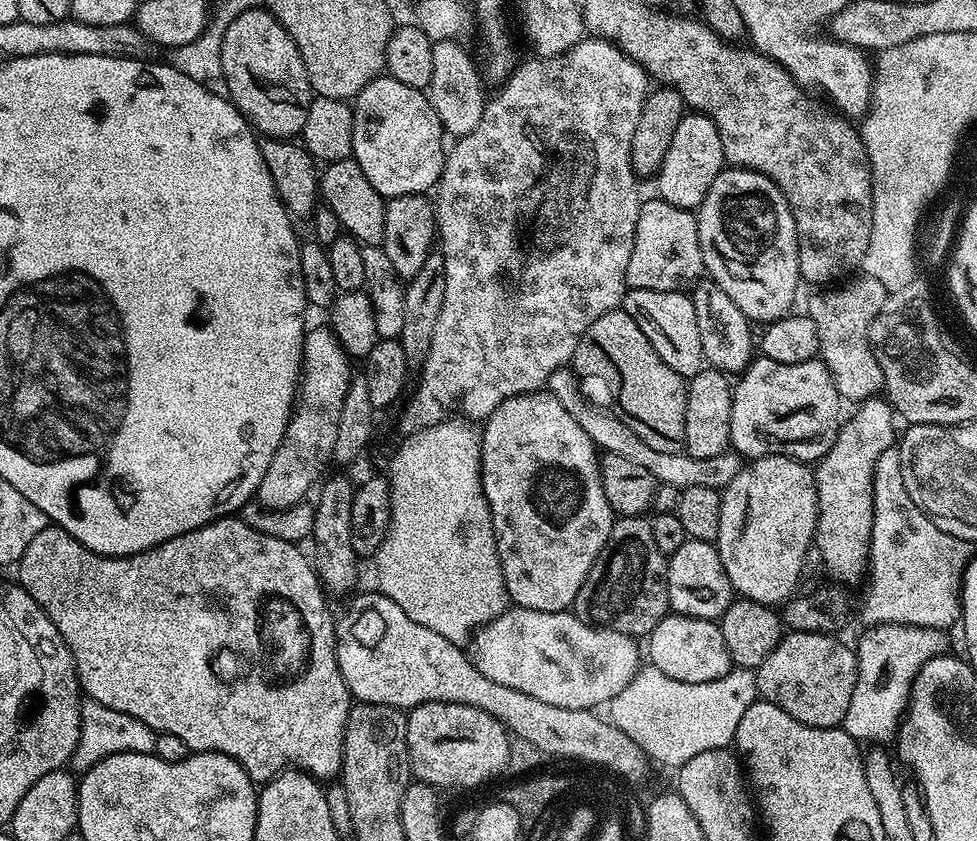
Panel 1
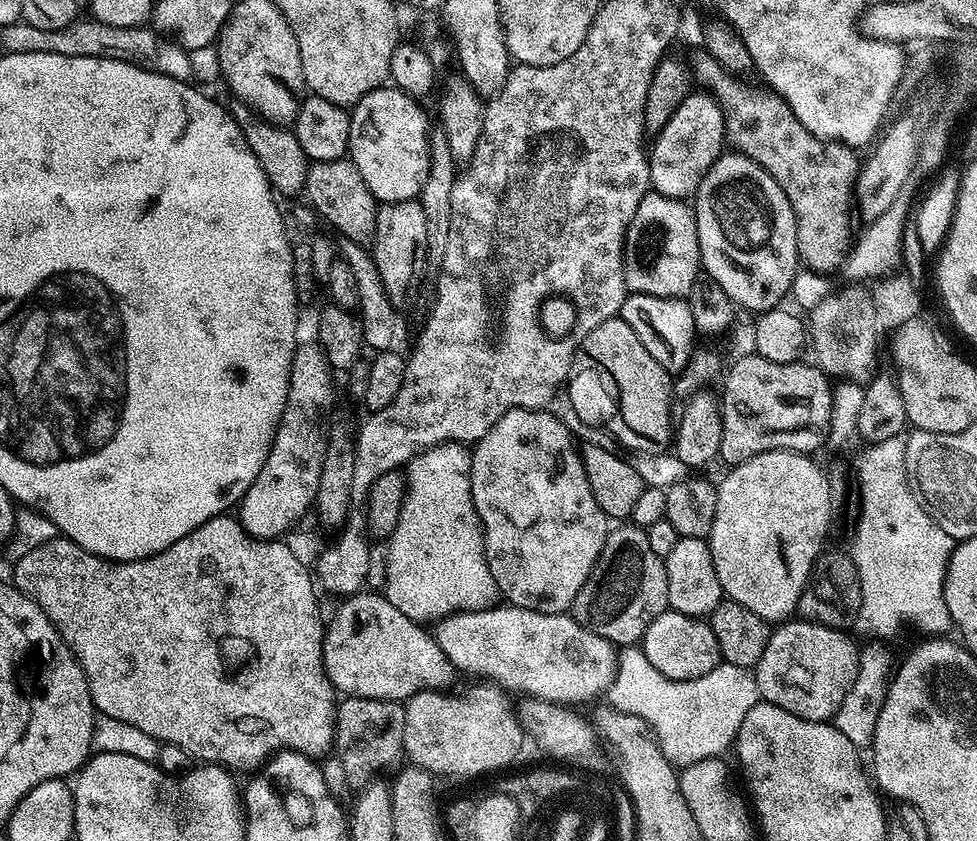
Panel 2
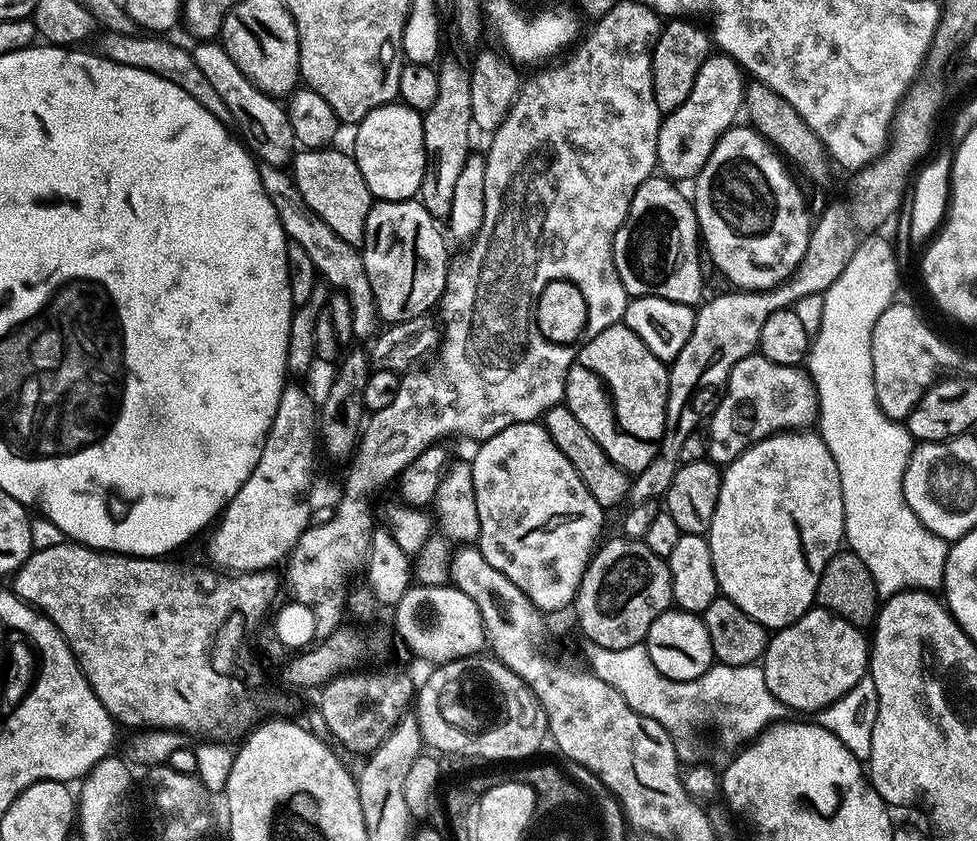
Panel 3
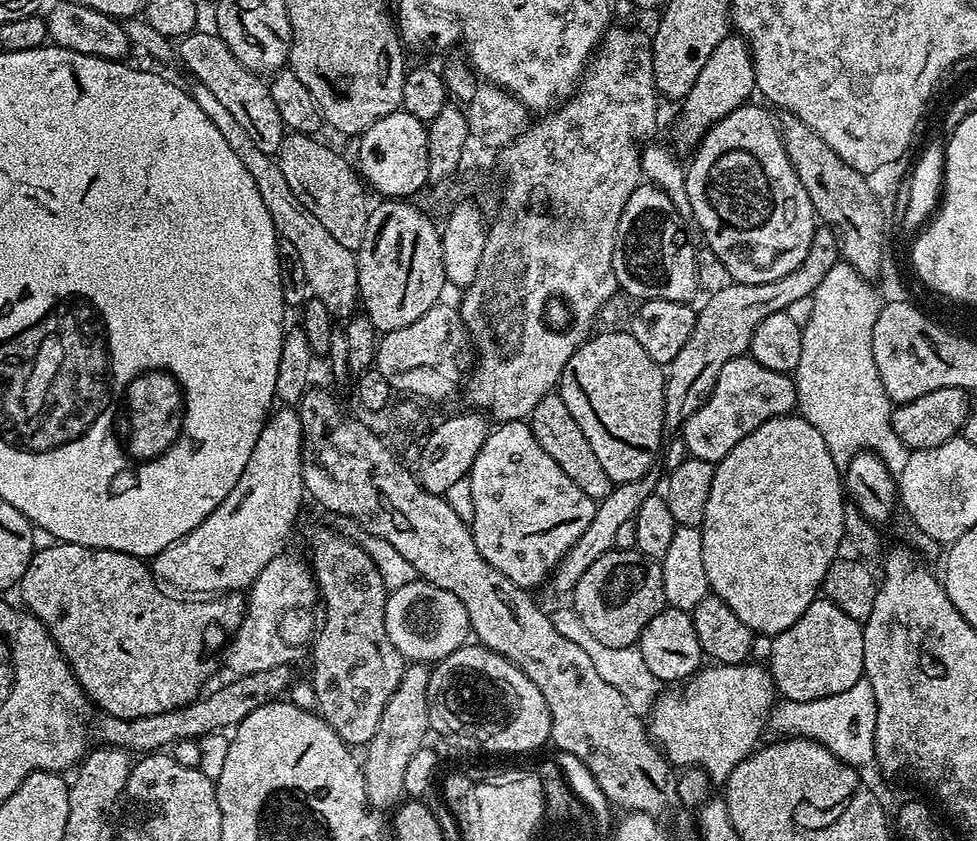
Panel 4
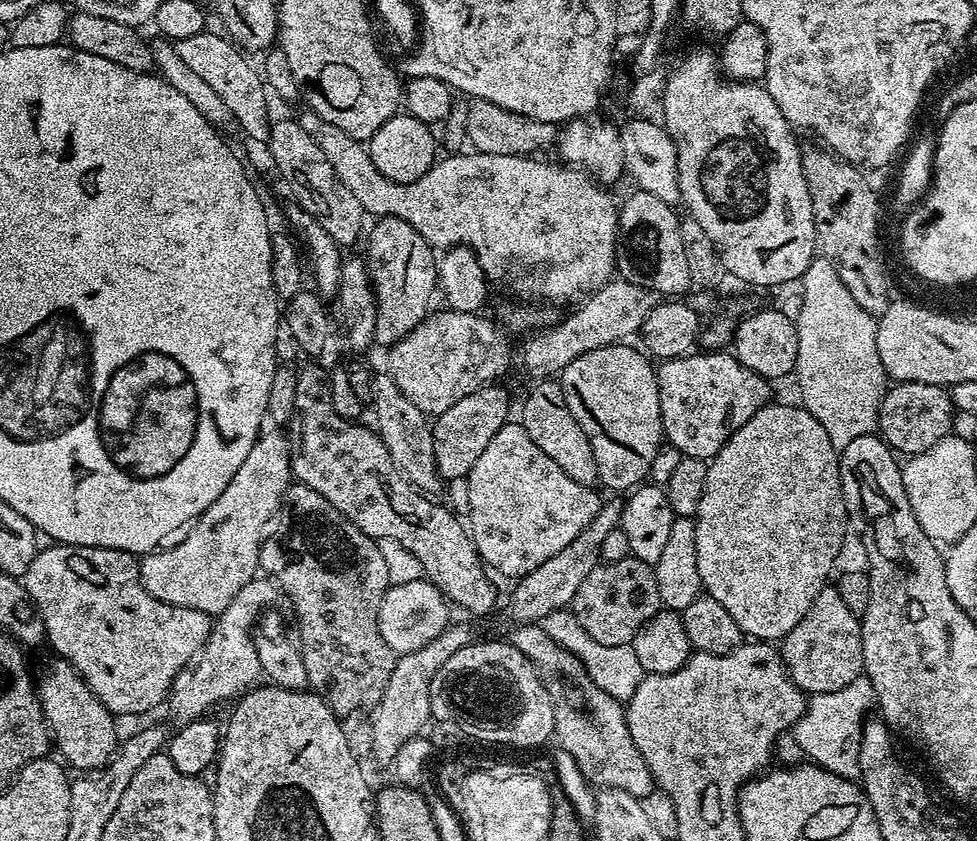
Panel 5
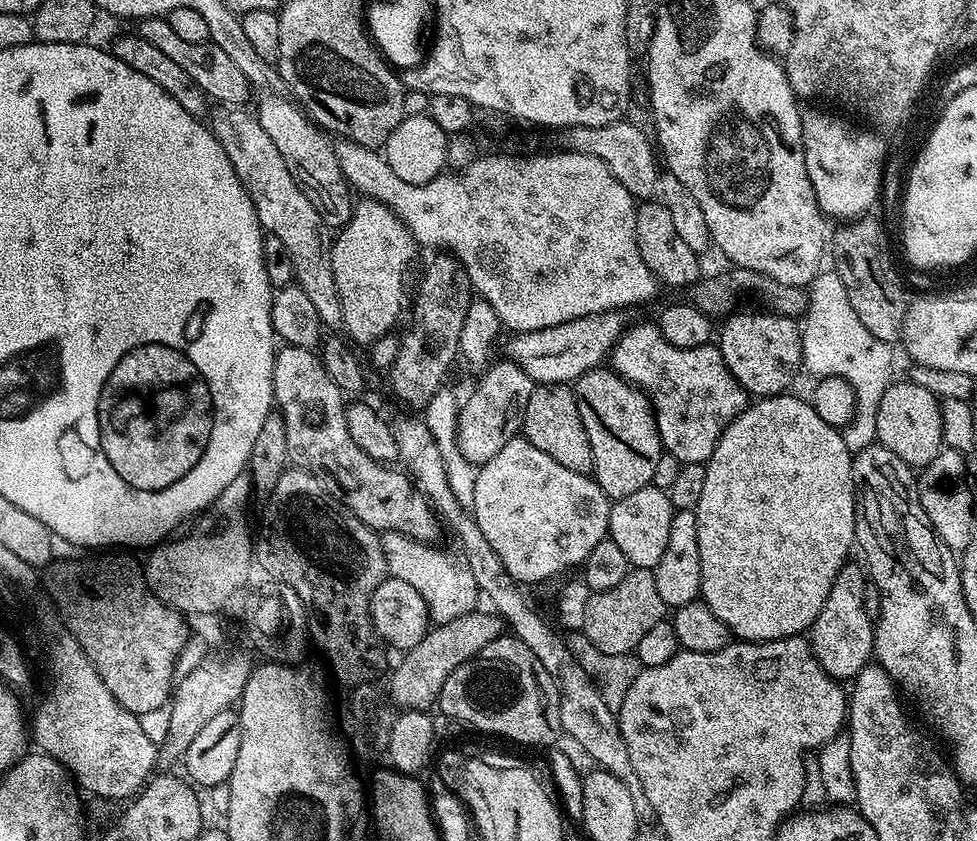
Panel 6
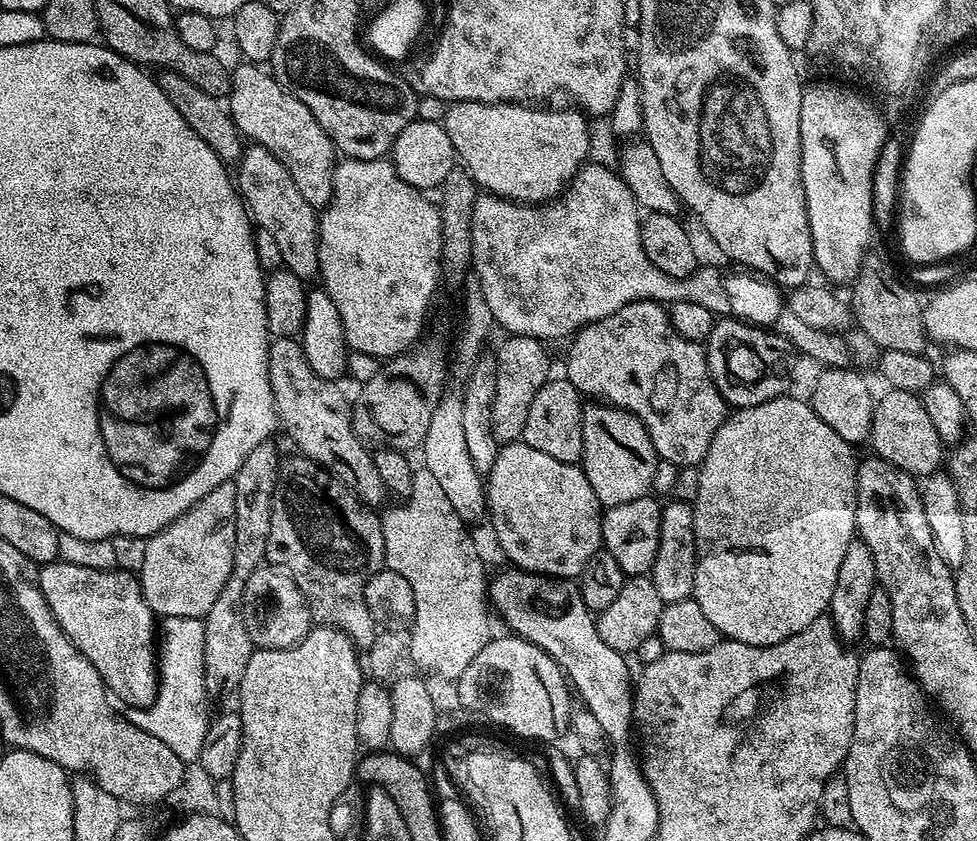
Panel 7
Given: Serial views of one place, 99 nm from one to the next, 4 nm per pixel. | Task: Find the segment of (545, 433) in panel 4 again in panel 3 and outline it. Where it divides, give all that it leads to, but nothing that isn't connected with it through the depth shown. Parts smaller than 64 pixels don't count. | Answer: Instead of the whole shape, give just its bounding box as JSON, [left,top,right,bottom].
[542,403,630,510]

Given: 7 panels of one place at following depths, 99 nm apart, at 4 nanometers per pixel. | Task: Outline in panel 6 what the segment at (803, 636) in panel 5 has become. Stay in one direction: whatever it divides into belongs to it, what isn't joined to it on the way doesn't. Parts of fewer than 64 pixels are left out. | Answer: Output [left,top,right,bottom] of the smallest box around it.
[810,562,876,682]

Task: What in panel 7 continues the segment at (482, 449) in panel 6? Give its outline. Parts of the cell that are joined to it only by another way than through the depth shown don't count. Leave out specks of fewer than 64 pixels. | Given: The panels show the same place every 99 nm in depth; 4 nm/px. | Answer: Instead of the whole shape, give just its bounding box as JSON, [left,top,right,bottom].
[492,335,550,442]

